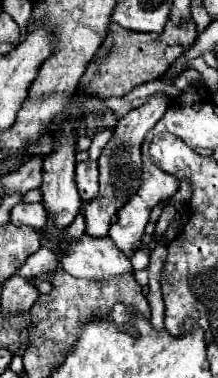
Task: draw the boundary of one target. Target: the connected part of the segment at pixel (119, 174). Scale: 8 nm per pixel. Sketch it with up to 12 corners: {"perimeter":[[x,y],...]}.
{"perimeter":[[156,92],[122,116],[104,146],[100,194],[82,202],[86,234],[112,218],[142,184],[142,142],[168,110]]}

